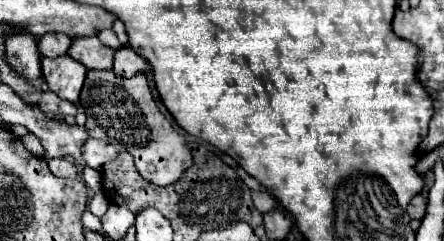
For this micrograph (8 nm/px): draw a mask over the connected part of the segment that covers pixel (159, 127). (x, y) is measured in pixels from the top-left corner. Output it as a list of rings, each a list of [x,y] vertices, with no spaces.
[[[88,70],[80,94],[80,106],[88,118],[88,134],[92,138],[116,142],[116,146],[122,150],[126,148],[126,152],[134,156],[138,172],[146,180],[158,186],[168,186],[174,184],[184,174],[184,170],[192,166],[192,156],[186,148],[184,136],[180,136],[170,120],[160,112],[144,74],[124,80],[122,76],[116,76],[114,70]]]

